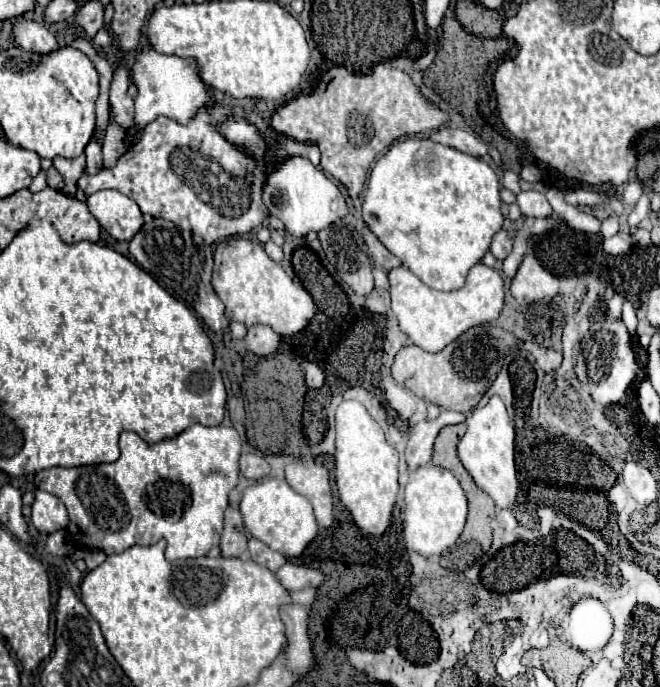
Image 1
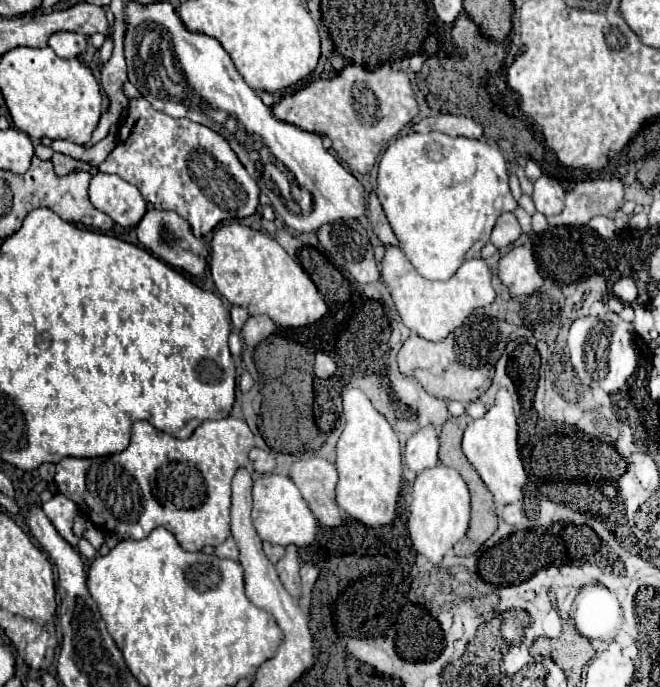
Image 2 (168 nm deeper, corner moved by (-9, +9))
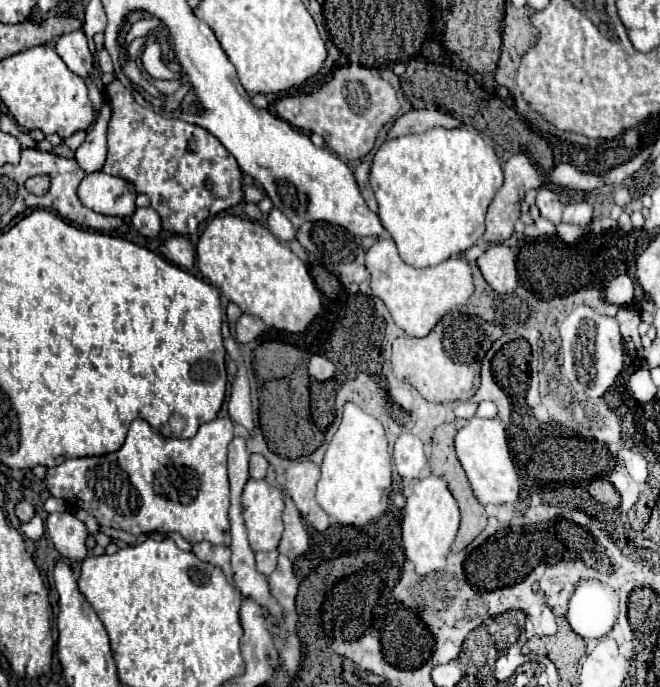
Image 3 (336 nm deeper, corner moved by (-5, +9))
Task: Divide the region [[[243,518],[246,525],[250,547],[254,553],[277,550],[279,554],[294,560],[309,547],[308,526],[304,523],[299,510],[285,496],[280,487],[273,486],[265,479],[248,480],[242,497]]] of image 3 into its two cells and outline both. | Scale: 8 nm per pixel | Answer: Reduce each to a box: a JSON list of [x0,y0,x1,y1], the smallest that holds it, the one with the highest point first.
[[242,479,285,553],[278,497,309,560]]

